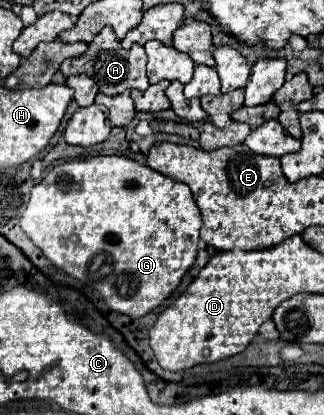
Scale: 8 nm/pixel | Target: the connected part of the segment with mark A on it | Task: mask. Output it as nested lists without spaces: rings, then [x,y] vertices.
[[[102,30],[90,44],[88,44],[88,50],[80,56],[80,58],[72,58],[72,60],[66,60],[60,70],[64,76],[70,76],[70,74],[86,74],[90,76],[102,94],[110,94],[110,96],[116,96],[116,94],[122,94],[126,90],[146,90],[148,88],[148,76],[146,76],[146,52],[142,46],[132,46],[132,50],[124,50],[120,46],[120,42],[116,42],[116,36],[112,34],[112,30]]]

